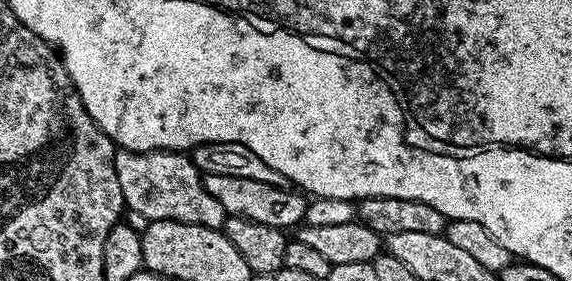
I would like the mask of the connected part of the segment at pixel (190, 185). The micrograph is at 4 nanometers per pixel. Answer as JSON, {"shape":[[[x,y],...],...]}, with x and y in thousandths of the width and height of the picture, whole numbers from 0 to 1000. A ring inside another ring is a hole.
{"shape":[[[208,530],[199,552],[199,594],[220,733],[234,744],[253,783],[327,790],[372,819],[393,808],[399,765],[392,726],[385,726],[385,712],[376,712],[364,669],[357,669],[357,626],[339,591],[337,559],[302,534],[231,541]]]}

